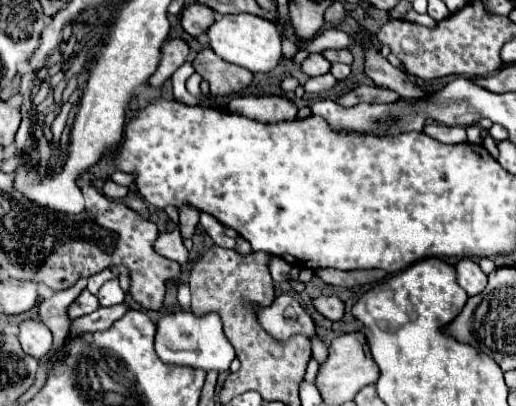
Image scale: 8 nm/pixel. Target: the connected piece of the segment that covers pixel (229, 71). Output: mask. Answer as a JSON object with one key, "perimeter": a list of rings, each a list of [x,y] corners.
{"perimeter":[[[202,49],[198,53],[198,57],[194,59],[194,69],[196,69],[196,73],[202,75],[202,79],[210,79],[210,97],[220,97],[220,95],[226,97],[226,95],[238,93],[244,87],[248,87],[252,81],[252,73],[248,69],[236,67],[232,63],[224,63],[224,59],[220,59],[212,49]]]}

